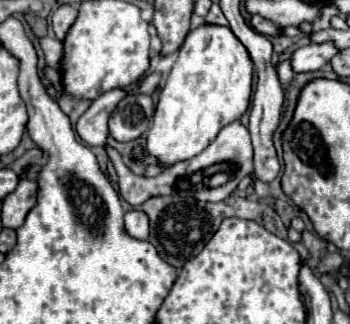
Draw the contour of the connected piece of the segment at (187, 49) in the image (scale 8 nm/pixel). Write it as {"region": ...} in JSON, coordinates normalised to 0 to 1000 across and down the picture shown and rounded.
{"region":[[[569,77],[511,151],[511,176],[454,287],[437,380],[420,404],[420,466],[460,515],[569,478],[643,386],[689,367],[711,330],[723,194],[706,151],[654,83]]]}

